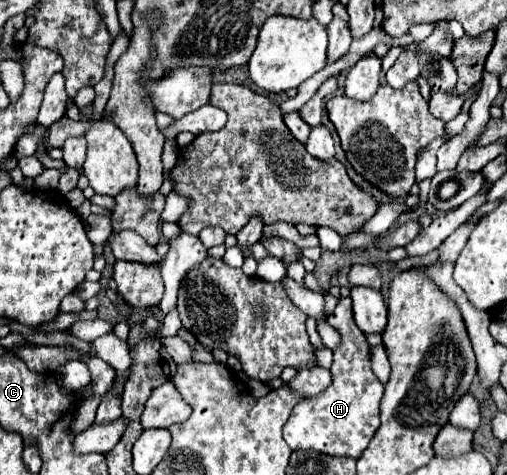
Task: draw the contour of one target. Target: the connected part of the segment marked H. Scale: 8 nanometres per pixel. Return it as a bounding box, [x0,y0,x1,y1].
[283,297,385,459]

